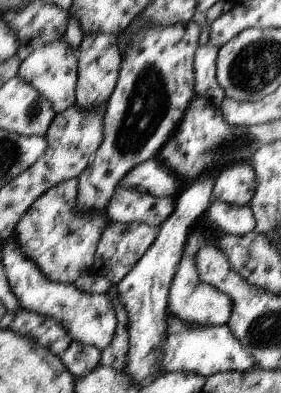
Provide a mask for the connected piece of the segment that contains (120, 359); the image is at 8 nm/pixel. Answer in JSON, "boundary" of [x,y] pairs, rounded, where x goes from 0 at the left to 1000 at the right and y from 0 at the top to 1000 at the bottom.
{"boundary":[[[409,728],[388,735],[381,751],[395,776],[402,776],[402,786],[409,786],[416,827],[395,878],[359,896],[356,929],[420,947],[448,947],[452,929],[459,929],[459,888],[466,888],[466,873],[459,873],[459,796],[445,791]]]}

